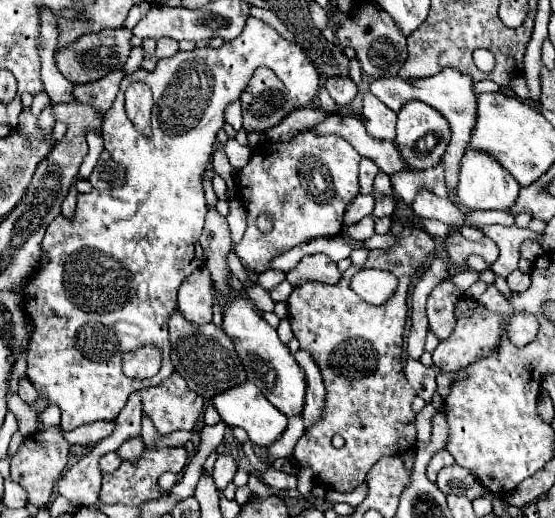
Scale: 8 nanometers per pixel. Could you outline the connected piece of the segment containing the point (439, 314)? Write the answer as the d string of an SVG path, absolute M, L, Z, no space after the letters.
M451 280L441 282L427 298L427 318L429 328L439 336L439 340L447 338L455 326L455 302L461 292L451 284Z

